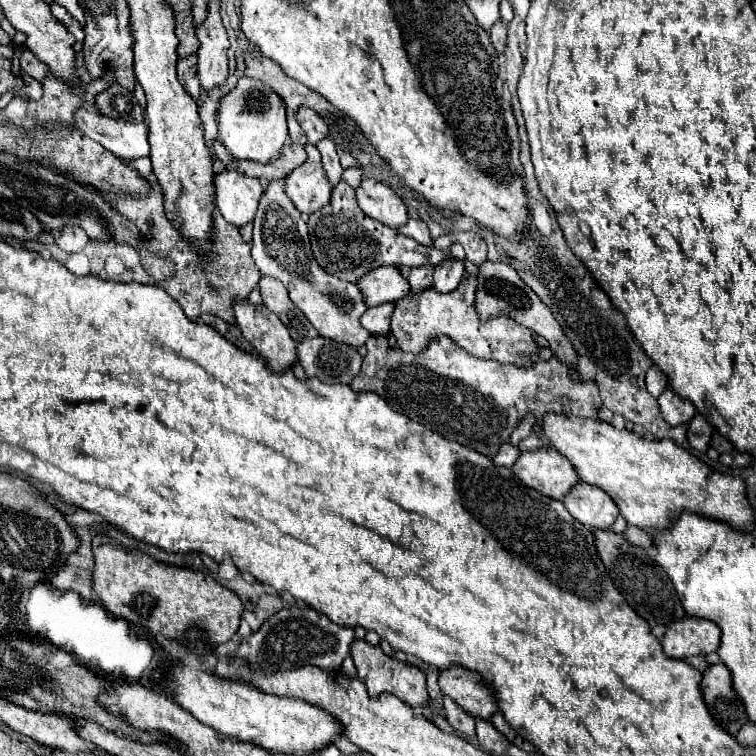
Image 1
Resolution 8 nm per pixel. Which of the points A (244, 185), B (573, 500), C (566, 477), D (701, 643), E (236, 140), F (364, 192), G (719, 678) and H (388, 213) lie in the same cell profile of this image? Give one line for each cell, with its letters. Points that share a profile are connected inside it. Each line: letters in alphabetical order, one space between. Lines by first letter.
A
B
C
D
E
F H
G

